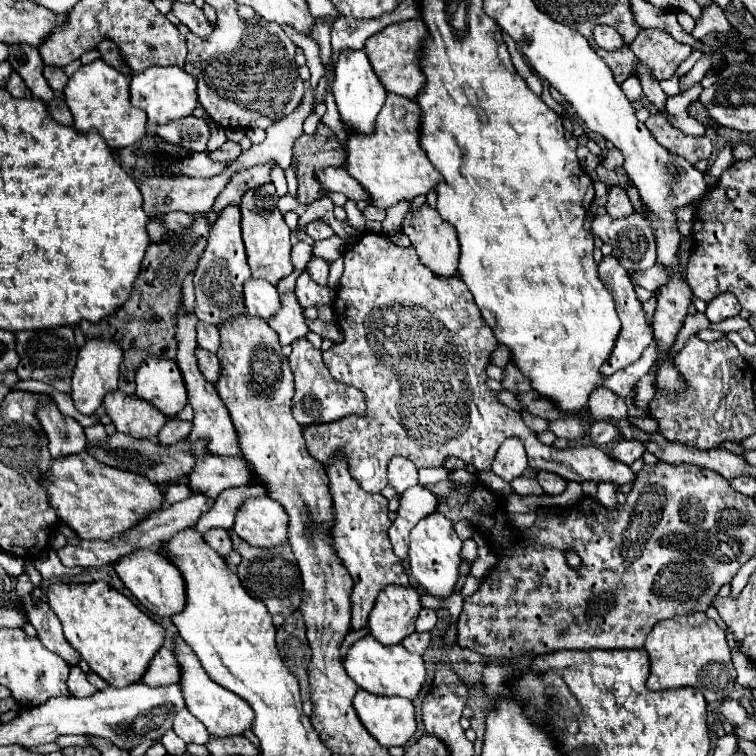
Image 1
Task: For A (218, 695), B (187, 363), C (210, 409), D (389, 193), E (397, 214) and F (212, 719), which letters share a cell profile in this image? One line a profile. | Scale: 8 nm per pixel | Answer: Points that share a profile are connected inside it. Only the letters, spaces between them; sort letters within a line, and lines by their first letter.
A F
B C
D
E

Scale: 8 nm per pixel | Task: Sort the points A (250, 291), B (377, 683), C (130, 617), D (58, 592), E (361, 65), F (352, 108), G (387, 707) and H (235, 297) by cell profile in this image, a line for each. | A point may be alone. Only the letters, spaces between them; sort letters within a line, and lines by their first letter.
A
B
C D
E F
G
H

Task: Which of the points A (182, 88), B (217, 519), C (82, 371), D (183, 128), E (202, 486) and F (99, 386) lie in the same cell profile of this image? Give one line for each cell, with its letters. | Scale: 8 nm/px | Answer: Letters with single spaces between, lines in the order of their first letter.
A
B
C F
D
E

